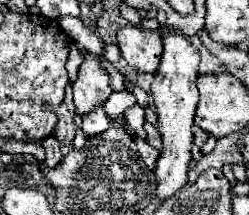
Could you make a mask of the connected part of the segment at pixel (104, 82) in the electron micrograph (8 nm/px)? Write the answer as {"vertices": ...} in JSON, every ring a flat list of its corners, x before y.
{"vertices":[[81,51,81,55,83,55,83,63,73,83,73,101,77,111,83,115,89,109,93,109,93,105,103,105,113,93,113,89,109,85,111,77,101,67,99,55,89,51]]}

